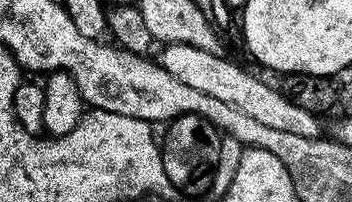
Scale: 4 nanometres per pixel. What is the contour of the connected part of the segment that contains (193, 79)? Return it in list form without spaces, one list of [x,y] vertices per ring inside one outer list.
[[[172,42],[162,47],[161,64],[174,78],[191,88],[197,88],[217,100],[231,102],[243,112],[249,112],[261,124],[269,124],[269,128],[281,128],[285,132],[293,132],[297,136],[312,139],[324,133],[319,123],[318,113],[306,110],[298,101],[278,94],[271,86],[263,86],[263,82],[255,74],[242,70],[235,62],[230,62],[222,53],[202,51],[201,48],[186,46],[180,42]]]

